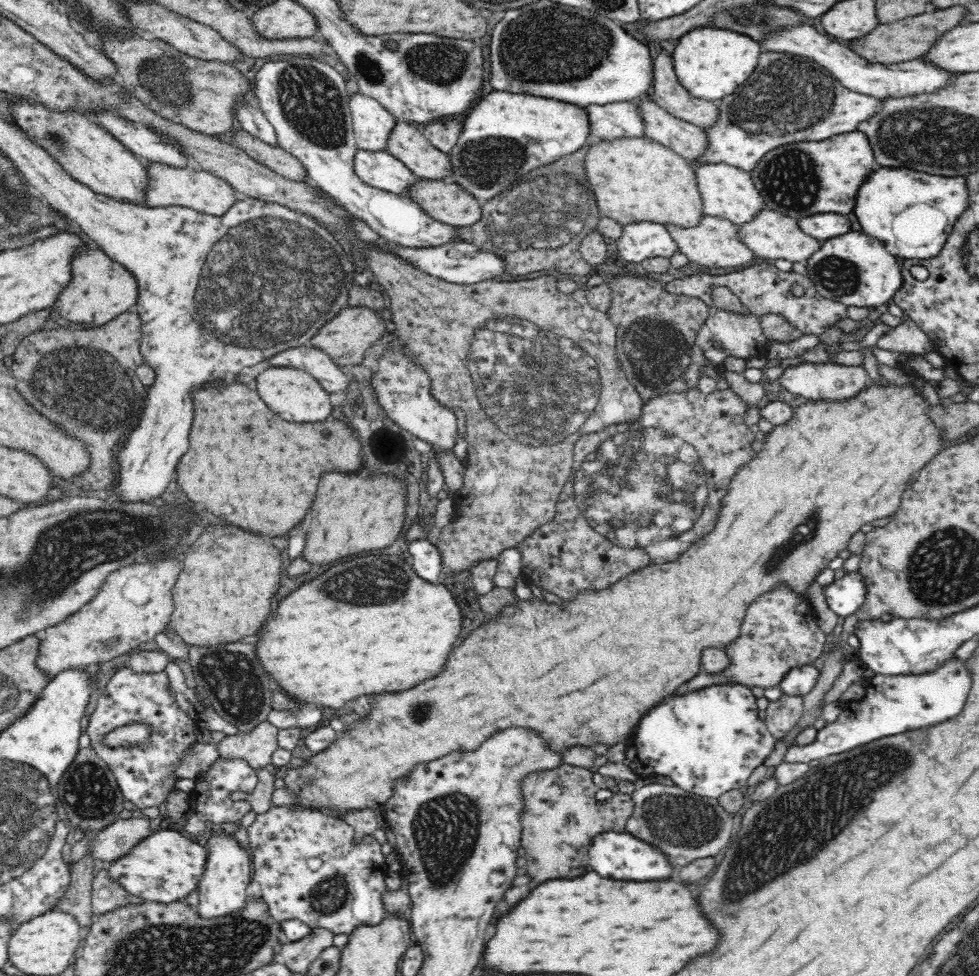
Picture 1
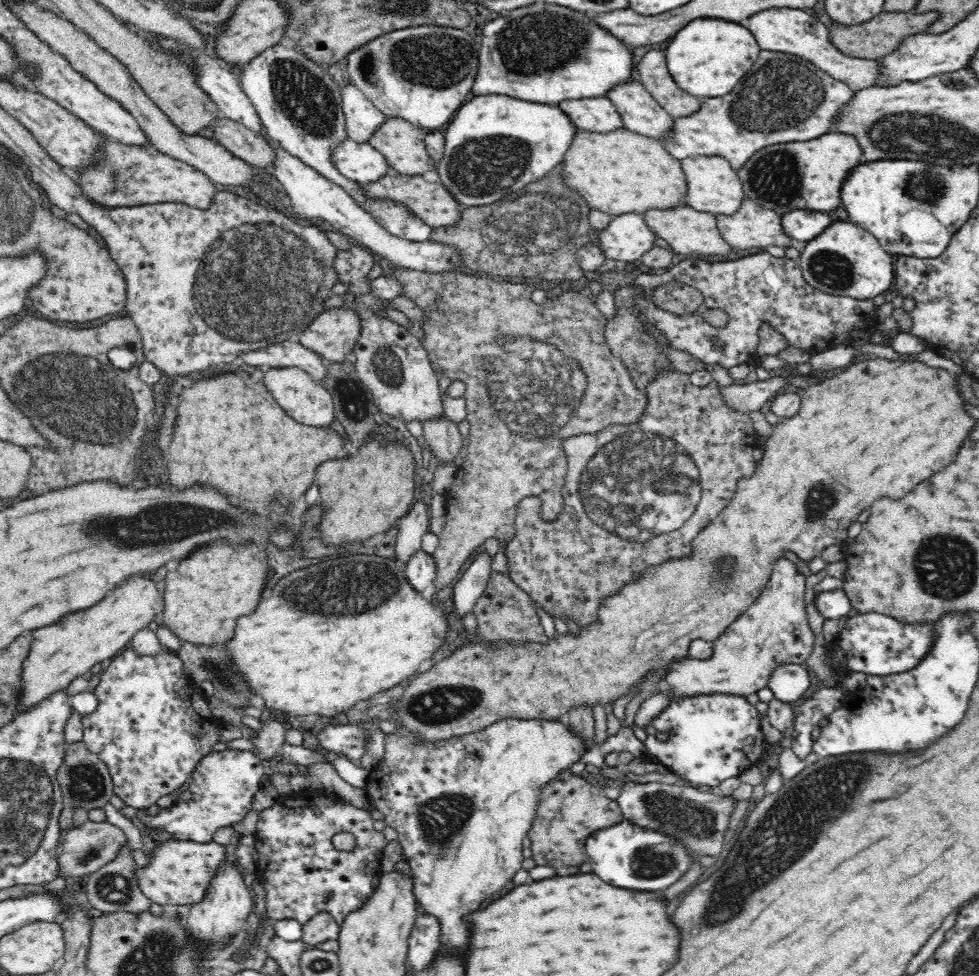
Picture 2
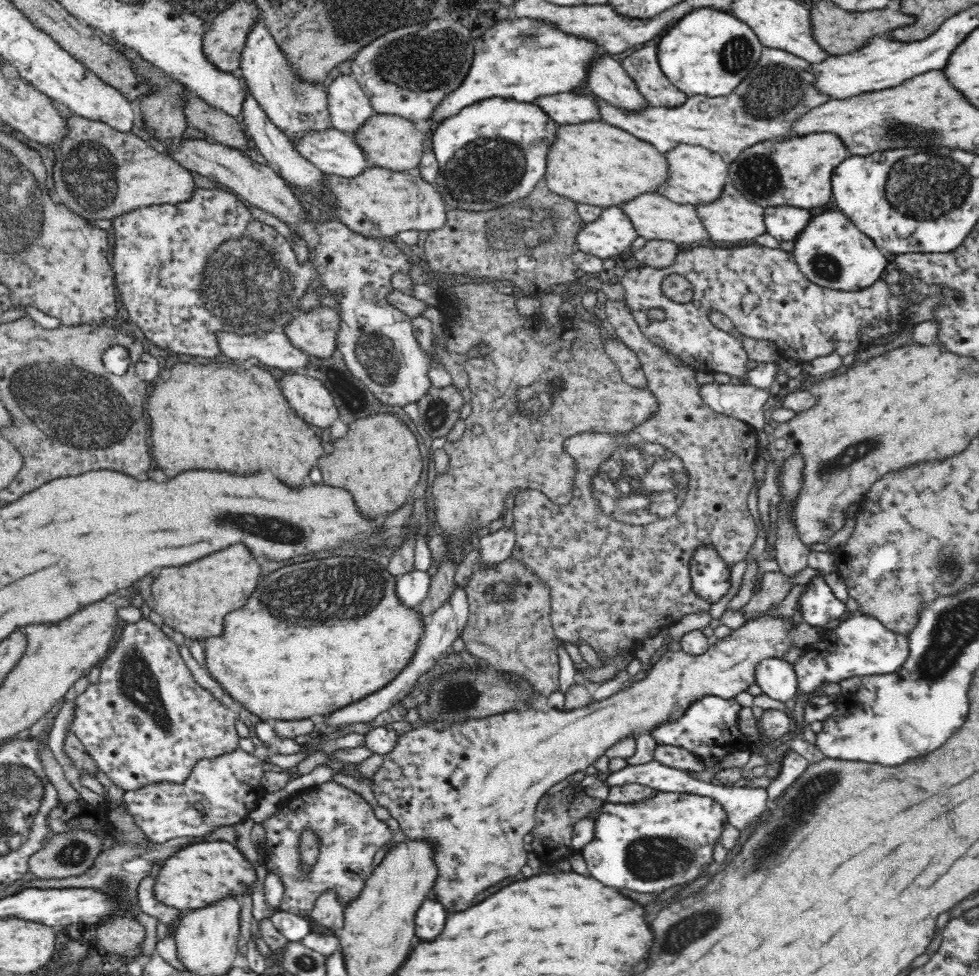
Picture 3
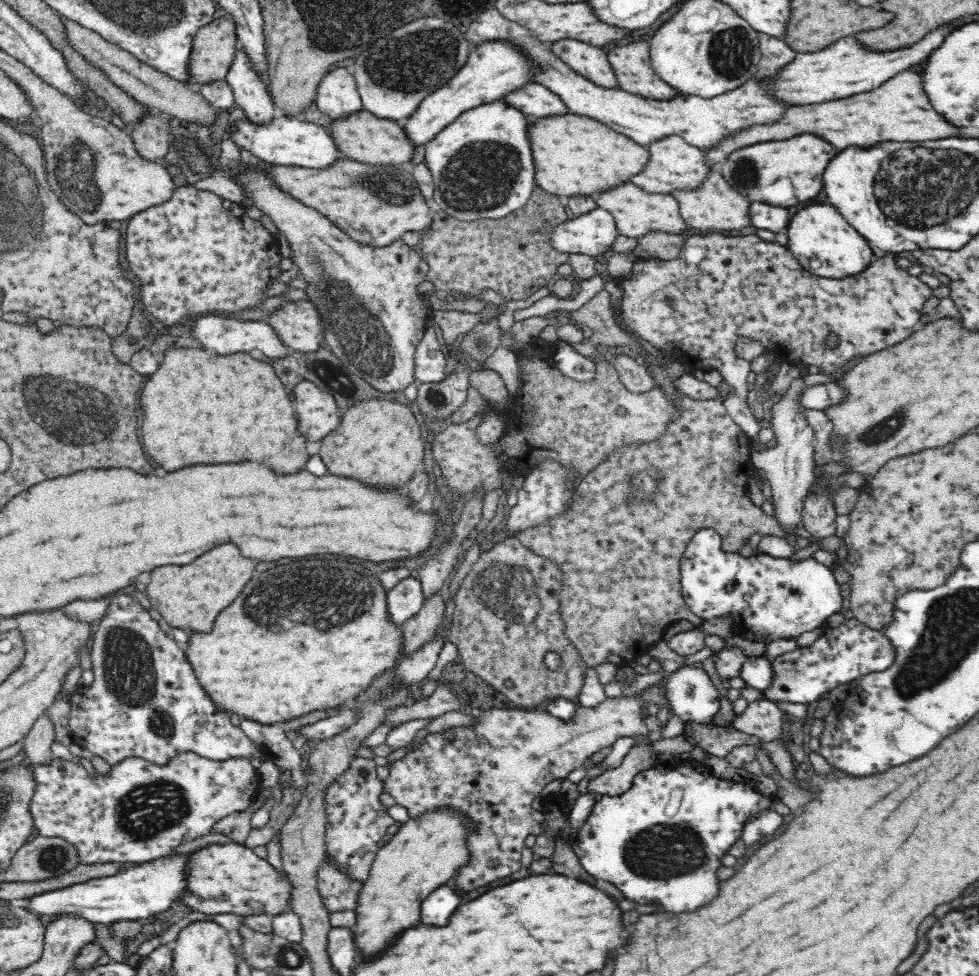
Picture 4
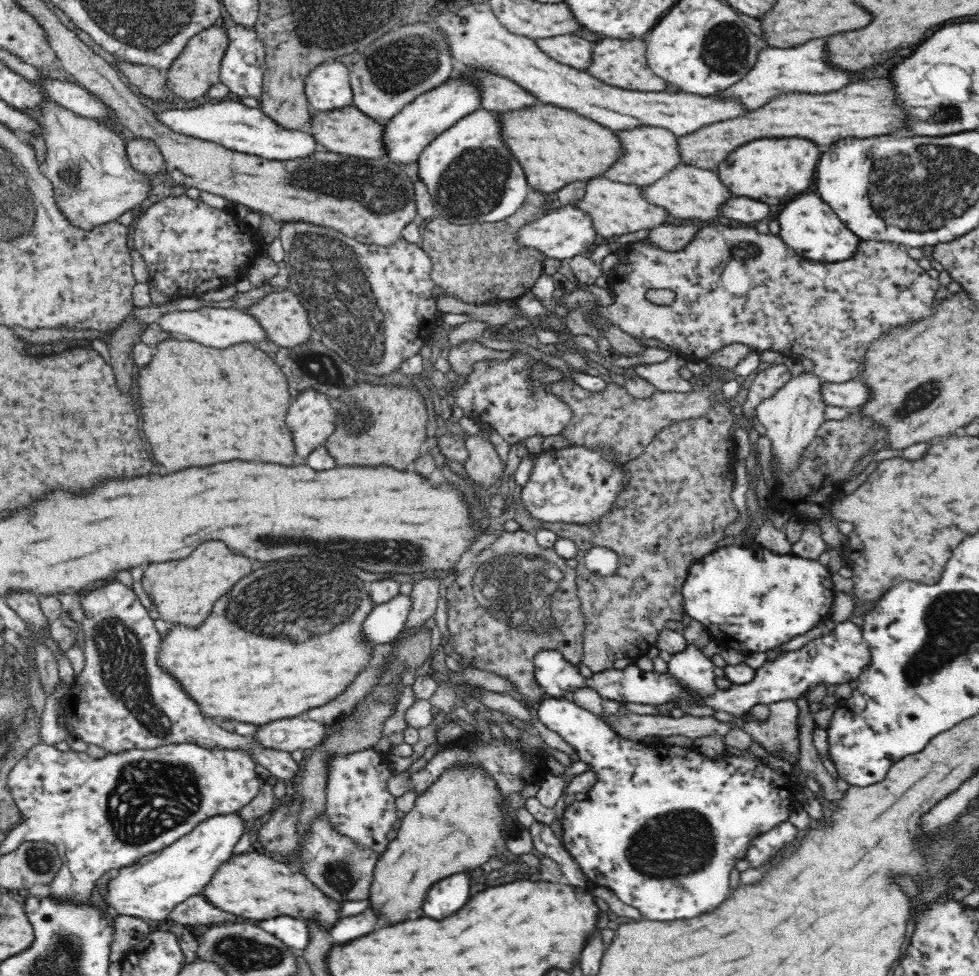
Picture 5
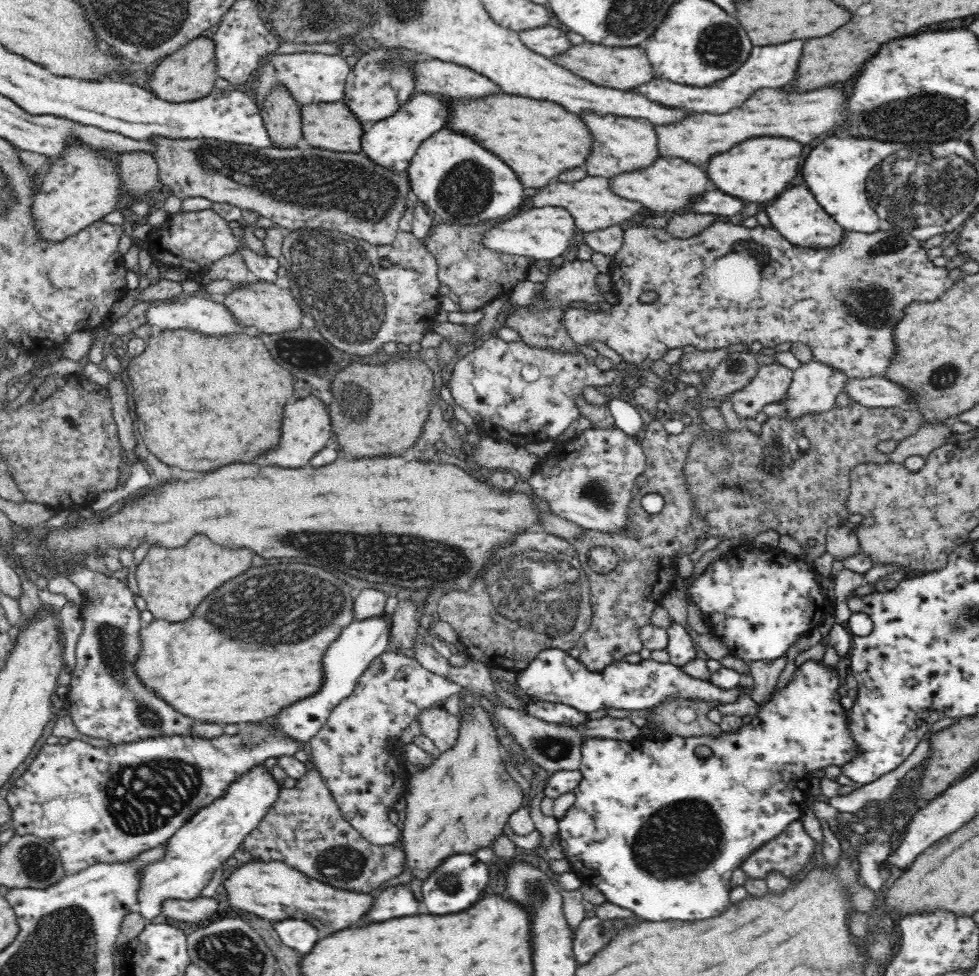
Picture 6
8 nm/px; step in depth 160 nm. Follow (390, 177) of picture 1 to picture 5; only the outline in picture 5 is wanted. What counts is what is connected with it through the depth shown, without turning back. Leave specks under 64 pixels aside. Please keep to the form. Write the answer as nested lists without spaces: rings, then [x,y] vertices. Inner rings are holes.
[[[208,102],[192,110],[158,112],[158,121],[172,129],[173,133],[216,142],[227,149],[256,155],[266,160],[306,158],[321,149],[310,132],[284,129],[259,107],[248,108],[240,102]]]

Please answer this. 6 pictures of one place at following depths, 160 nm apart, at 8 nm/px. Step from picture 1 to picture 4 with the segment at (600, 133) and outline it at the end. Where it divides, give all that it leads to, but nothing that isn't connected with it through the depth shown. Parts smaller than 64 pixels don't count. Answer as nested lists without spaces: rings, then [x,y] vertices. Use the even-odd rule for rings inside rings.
[[[530,83],[528,86],[522,87],[522,90],[506,95],[505,102],[514,108],[518,108],[518,110],[522,110],[524,114],[538,116],[537,119],[569,114],[564,102],[561,102],[557,95],[537,83]]]

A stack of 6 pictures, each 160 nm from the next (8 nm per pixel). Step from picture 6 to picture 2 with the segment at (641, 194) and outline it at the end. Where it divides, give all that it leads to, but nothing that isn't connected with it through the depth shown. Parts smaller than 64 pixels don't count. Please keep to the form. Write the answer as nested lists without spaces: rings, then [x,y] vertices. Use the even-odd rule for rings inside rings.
[[[752,199],[743,200],[738,214],[718,216],[717,225],[724,240],[740,250],[766,250],[769,246],[786,250],[792,246],[793,238],[784,232],[781,216]]]

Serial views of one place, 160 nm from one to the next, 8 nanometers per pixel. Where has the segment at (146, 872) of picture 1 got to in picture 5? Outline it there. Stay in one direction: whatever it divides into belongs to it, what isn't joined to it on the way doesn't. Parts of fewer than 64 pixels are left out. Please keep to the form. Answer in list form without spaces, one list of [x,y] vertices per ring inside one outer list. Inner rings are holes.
[[[250,850],[233,853],[219,866],[211,881],[202,890],[206,901],[225,913],[235,914],[251,920],[291,916],[320,924],[321,928],[330,929],[339,921],[340,903],[328,898],[302,872],[292,870],[283,859],[263,852]]]

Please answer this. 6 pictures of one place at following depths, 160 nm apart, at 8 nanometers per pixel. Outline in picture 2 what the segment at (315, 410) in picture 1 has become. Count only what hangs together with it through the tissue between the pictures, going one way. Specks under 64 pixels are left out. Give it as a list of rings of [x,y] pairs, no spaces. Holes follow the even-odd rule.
[[[270,369],[264,373],[264,384],[270,390],[270,394],[276,398],[276,402],[286,410],[288,416],[292,416],[296,422],[306,426],[329,426],[334,420],[334,405],[332,395],[322,382],[316,381],[311,374],[302,369]]]

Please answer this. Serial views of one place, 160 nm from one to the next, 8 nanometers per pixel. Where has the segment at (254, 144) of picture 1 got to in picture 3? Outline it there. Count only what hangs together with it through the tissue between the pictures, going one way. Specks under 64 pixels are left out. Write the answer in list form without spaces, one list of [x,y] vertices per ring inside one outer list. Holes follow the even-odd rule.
[[[191,92],[185,115],[191,126],[206,133],[207,138],[213,142],[242,152],[249,149],[249,140],[241,121],[209,106],[202,98]]]

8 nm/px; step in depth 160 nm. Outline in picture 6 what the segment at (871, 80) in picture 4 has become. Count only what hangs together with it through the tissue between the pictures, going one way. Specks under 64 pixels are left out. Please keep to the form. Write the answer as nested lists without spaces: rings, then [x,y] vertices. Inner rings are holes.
[[[783,42],[768,46],[753,46],[749,57],[736,70],[732,76],[722,79],[712,86],[698,87],[682,86],[668,80],[650,80],[648,84],[642,84],[633,88],[633,92],[646,94],[649,101],[656,102],[667,109],[685,109],[694,114],[708,112],[709,114],[726,114],[732,108],[741,107],[741,104],[762,89],[788,88],[797,79],[797,67],[804,42]]]

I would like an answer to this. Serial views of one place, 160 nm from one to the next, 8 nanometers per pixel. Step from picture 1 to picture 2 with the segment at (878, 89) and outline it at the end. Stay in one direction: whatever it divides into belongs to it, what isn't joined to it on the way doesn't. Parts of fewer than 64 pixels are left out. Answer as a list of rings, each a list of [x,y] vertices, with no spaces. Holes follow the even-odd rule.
[[[761,10],[748,17],[746,21],[750,24],[747,28],[758,40],[761,50],[805,58],[835,80],[846,84],[854,92],[880,87],[880,75],[884,74],[884,69],[881,68],[883,62],[879,62],[878,59],[852,58],[840,52],[836,45],[832,44],[826,26],[818,18],[806,14],[804,10]]]

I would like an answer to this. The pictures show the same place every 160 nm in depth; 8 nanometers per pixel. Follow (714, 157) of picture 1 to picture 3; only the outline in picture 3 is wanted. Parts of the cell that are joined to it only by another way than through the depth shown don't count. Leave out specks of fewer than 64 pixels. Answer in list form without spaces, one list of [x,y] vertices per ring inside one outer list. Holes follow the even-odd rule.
[[[763,47],[760,60],[756,63],[754,70],[744,78],[740,85],[727,96],[704,97],[703,95],[694,95],[688,97],[684,106],[680,108],[656,108],[650,105],[650,108],[642,114],[630,114],[628,116],[622,110],[609,106],[608,102],[596,97],[600,113],[604,122],[626,130],[636,138],[652,144],[660,153],[670,153],[676,150],[676,146],[686,144],[690,146],[700,146],[711,152],[718,153],[724,159],[724,162],[730,164],[734,162],[740,153],[764,142],[772,140],[778,136],[788,136],[792,130],[794,120],[798,120],[802,114],[830,102],[832,97],[820,92],[816,87],[816,75],[812,73],[811,63],[803,58],[794,56],[784,50],[778,50]]]

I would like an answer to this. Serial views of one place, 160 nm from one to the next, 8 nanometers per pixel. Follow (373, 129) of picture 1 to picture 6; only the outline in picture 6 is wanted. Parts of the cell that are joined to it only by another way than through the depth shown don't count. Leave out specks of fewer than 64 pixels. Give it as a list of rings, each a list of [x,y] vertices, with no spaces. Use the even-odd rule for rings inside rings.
[[[302,52],[302,53],[292,53],[292,54],[284,54],[279,56],[273,56],[273,57],[267,57],[267,61],[263,62],[263,65],[259,67],[260,63],[258,63],[258,72],[260,72],[260,78],[256,80],[256,82],[252,79],[250,81],[249,86],[247,87],[247,92],[250,93],[250,91],[253,89],[253,87],[256,87],[256,94],[258,94],[258,109],[262,110],[263,108],[263,102],[267,99],[267,94],[270,93],[273,89],[276,88],[284,88],[286,92],[290,92],[292,94],[292,97],[294,100],[296,100],[296,103],[300,104],[300,106],[308,106],[310,104],[317,104],[322,102],[343,102],[345,98],[345,84],[346,80],[348,78],[348,74],[351,74],[350,66],[346,63],[346,60],[339,55],[328,55],[328,54],[322,54],[322,53],[316,53],[316,52]]]

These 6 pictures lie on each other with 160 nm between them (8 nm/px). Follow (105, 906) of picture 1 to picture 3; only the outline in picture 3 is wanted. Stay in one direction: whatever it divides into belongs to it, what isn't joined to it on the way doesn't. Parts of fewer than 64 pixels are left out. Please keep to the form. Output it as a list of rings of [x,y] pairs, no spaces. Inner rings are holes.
[[[113,783],[111,784],[108,792],[105,804],[105,820],[108,820],[114,830],[117,830],[116,840],[110,848],[105,849],[100,853],[100,856],[96,858],[92,868],[89,868],[84,874],[77,877],[59,878],[59,879],[37,879],[25,884],[25,888],[40,888],[44,889],[69,889],[69,888],[81,888],[81,889],[94,889],[100,891],[110,898],[110,901],[118,903],[118,907],[121,910],[125,910],[128,916],[138,919],[145,929],[145,938],[142,943],[142,954],[150,956],[155,950],[157,939],[157,918],[146,914],[141,906],[138,905],[138,886],[140,881],[146,878],[152,868],[154,868],[155,861],[164,861],[169,856],[172,856],[174,852],[182,848],[182,846],[188,846],[192,842],[204,841],[204,837],[180,837],[169,841],[164,844],[154,844],[147,841],[147,837],[142,834],[139,827],[136,827],[133,816],[127,811],[123,802],[124,790],[117,787]]]

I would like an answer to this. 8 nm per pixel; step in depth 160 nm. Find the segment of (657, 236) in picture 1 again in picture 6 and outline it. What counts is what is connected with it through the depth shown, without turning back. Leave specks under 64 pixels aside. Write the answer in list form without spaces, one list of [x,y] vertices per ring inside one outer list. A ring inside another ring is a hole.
[[[544,206],[513,215],[513,218],[498,226],[494,224],[492,230],[482,238],[482,242],[484,246],[492,248],[492,252],[530,256],[535,260],[550,260],[562,255],[568,247],[572,248],[576,243],[580,243],[580,232],[568,210]]]

